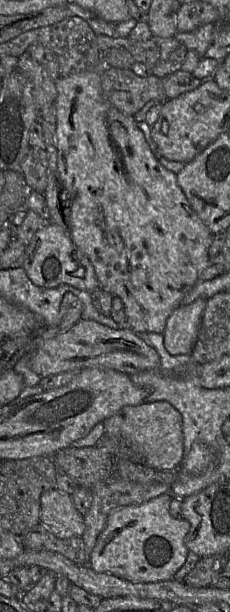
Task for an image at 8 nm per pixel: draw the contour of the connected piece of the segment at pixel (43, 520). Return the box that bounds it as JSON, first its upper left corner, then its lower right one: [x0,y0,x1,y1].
[40,489,85,539]

